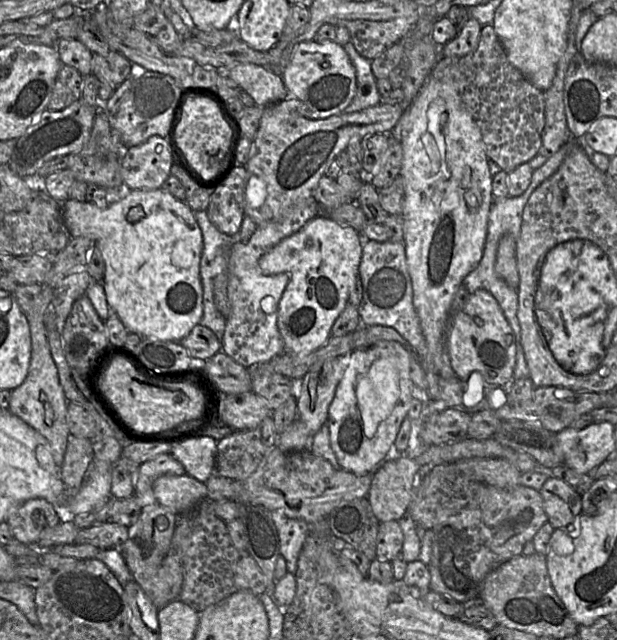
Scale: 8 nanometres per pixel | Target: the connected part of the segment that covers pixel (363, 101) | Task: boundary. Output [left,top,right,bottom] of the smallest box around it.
[343,41,381,113]

